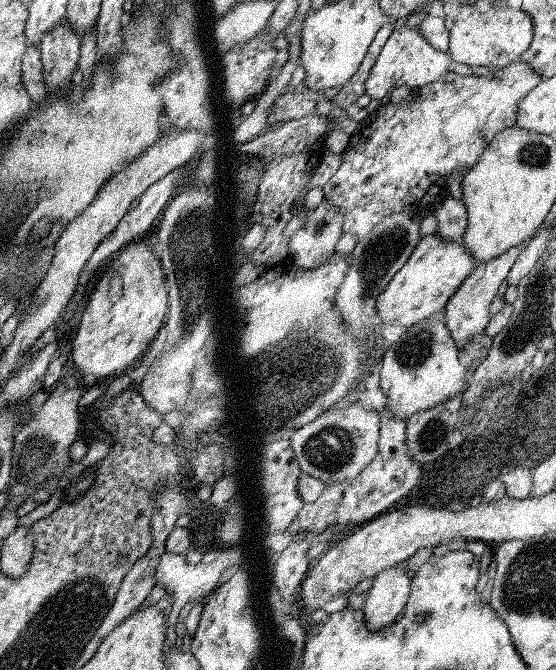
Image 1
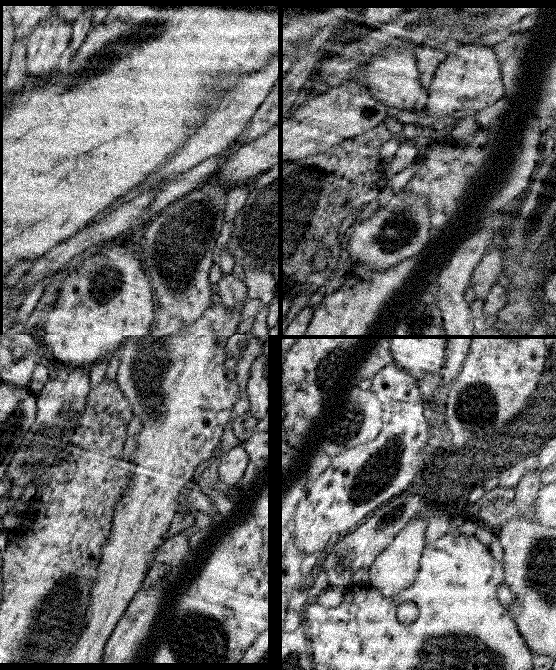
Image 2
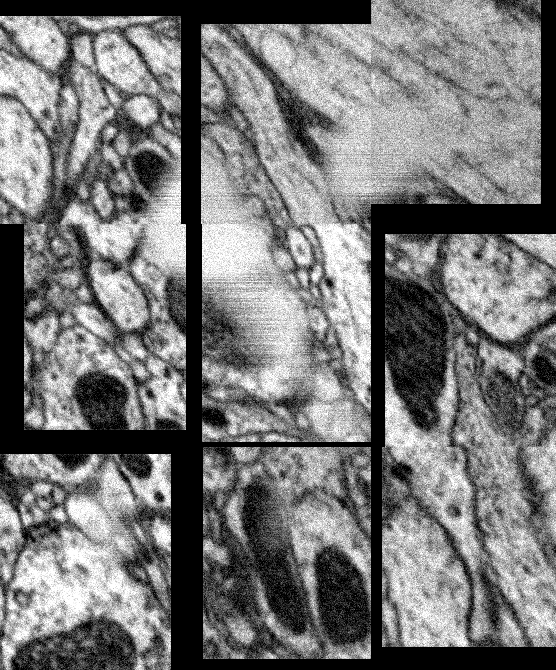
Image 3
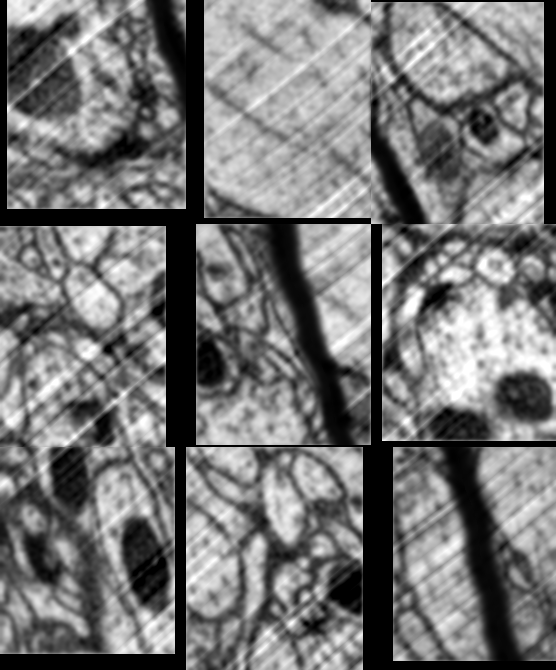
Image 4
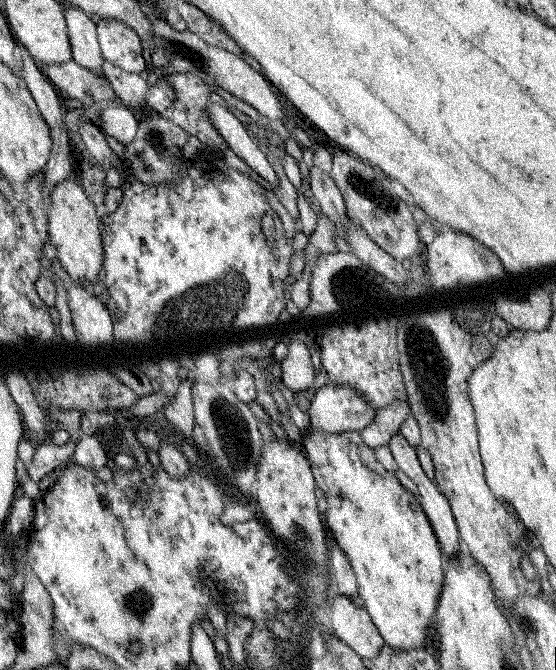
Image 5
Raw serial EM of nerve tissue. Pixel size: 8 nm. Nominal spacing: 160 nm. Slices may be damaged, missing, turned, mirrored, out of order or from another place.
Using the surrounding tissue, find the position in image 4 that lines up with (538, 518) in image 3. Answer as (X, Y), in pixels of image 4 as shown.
(511, 543)

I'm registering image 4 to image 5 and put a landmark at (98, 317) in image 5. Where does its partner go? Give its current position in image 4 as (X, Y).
(91, 275)

